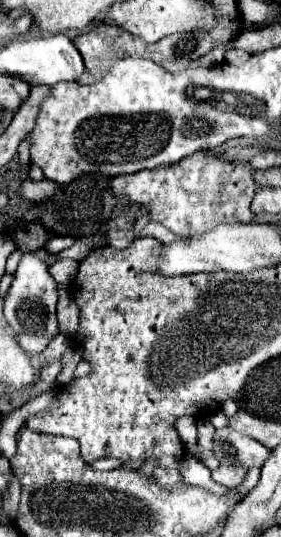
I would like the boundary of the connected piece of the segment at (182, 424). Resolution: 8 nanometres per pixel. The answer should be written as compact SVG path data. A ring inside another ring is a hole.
M191 416L177 418L177 422L175 422L175 428L181 436L181 442L185 444L187 454L193 454L193 446L197 446L197 426L195 424L197 424L197 420Z

